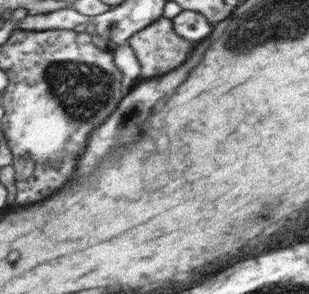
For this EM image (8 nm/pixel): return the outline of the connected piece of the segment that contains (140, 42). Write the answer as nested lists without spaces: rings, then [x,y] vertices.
[[[160,16],[157,21],[151,25],[140,29],[128,37],[127,45],[132,48],[134,55],[139,63],[139,78],[154,77],[154,75],[162,75],[166,71],[171,71],[174,67],[178,67],[184,59],[186,59],[186,51],[190,49],[188,40],[178,37],[171,27],[171,21],[168,18]]]

